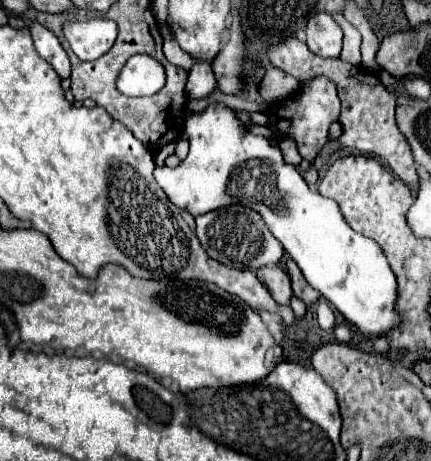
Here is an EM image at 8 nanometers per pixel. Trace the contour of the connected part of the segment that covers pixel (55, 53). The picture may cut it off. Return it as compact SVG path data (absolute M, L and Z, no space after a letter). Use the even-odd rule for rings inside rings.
M37 19L31 21L29 31L31 31L31 37L33 37L33 43L35 43L39 57L43 57L49 65L53 65L53 69L59 73L61 79L69 77L71 63L69 63L67 53L61 49L61 43L57 41L57 37L47 27L43 27Z

